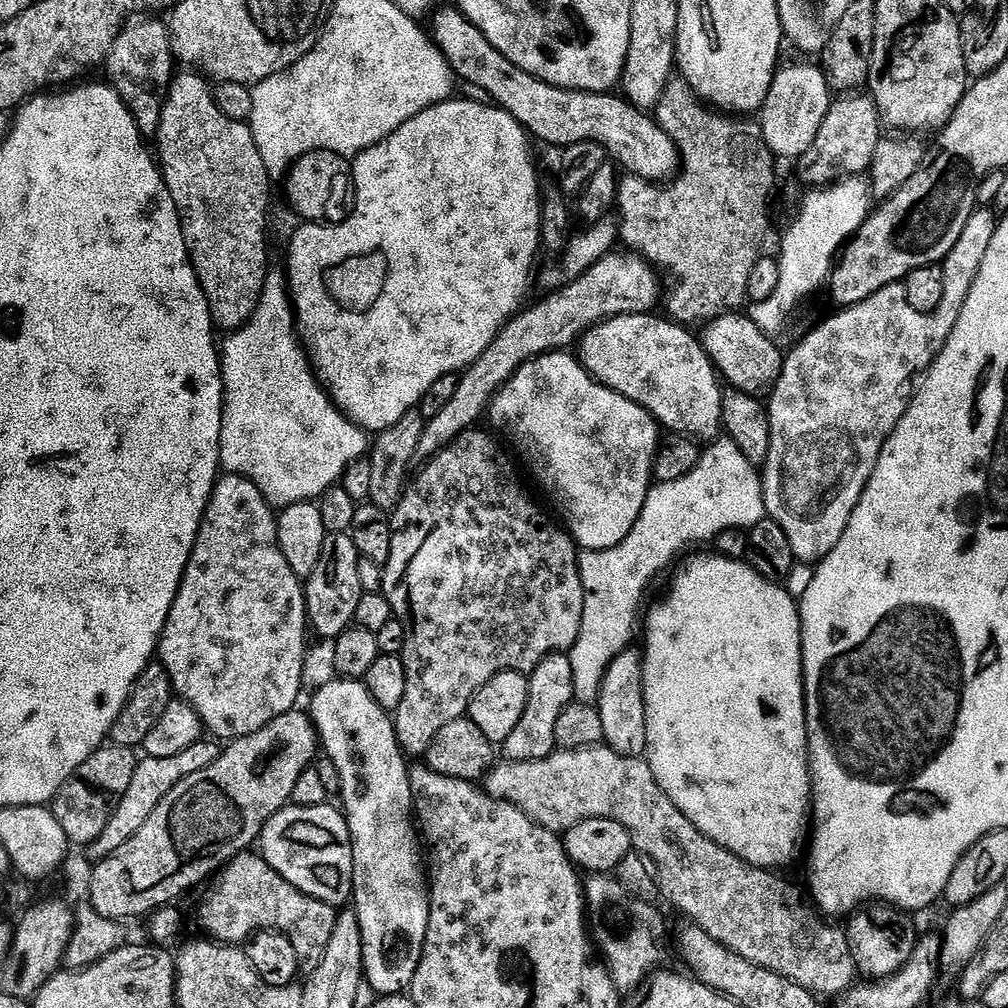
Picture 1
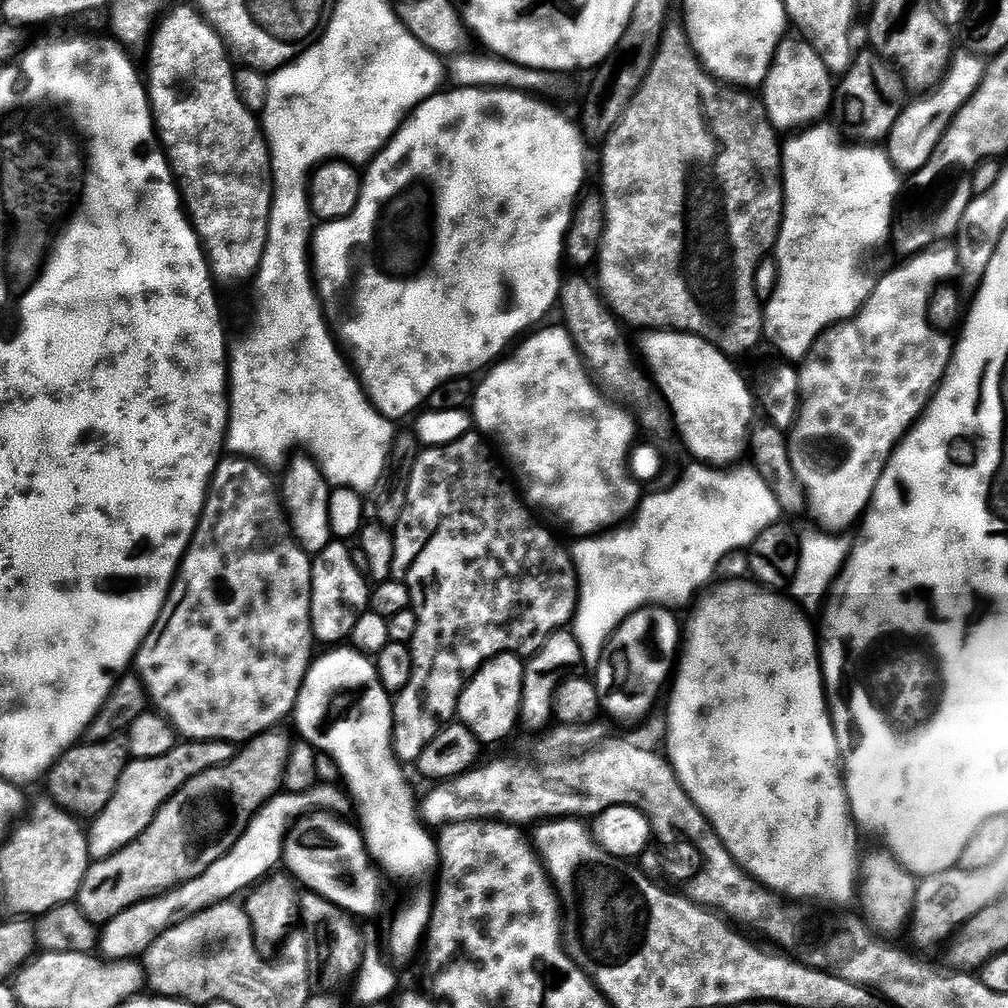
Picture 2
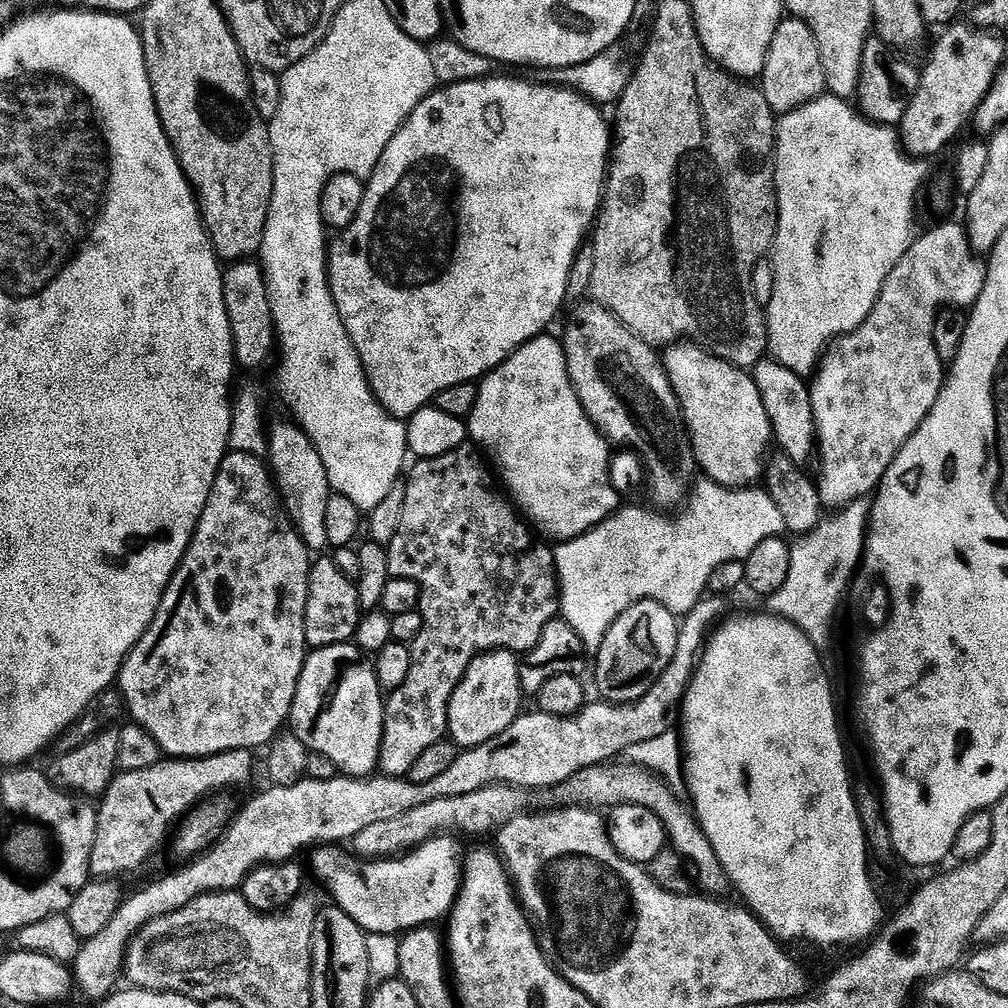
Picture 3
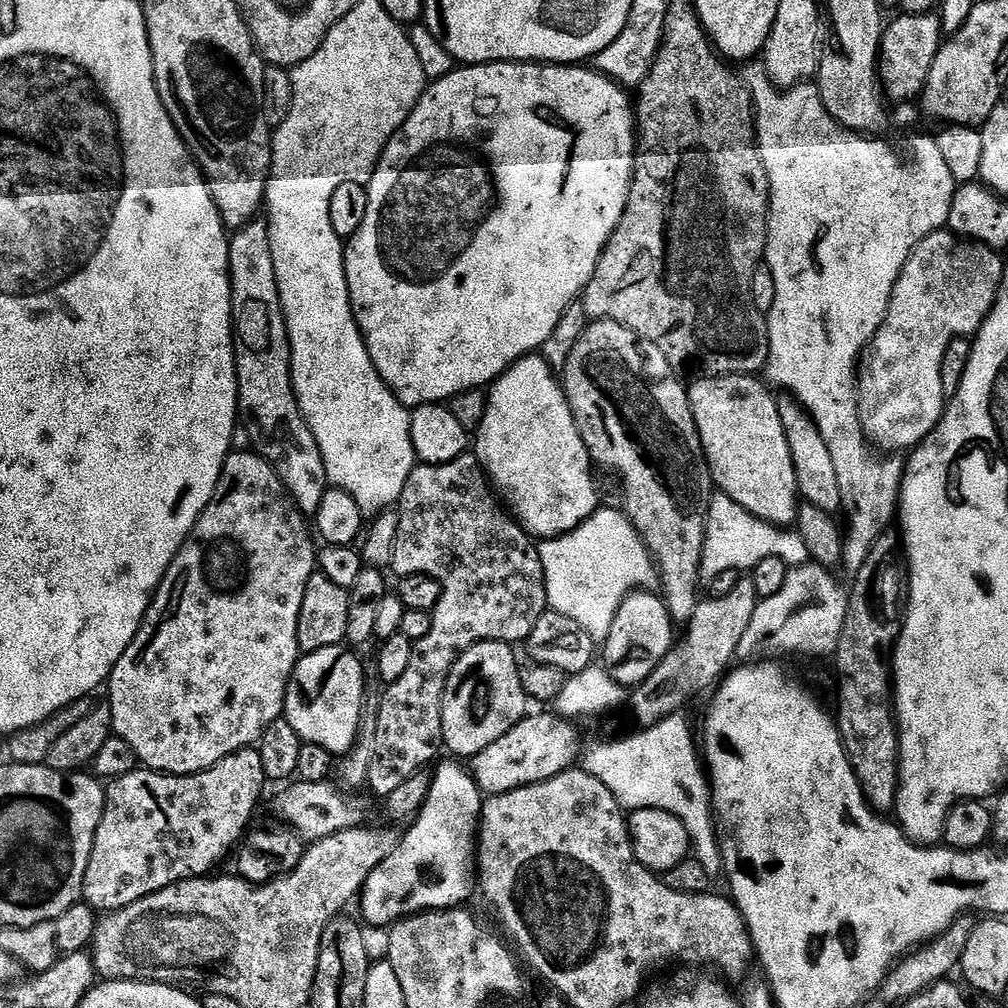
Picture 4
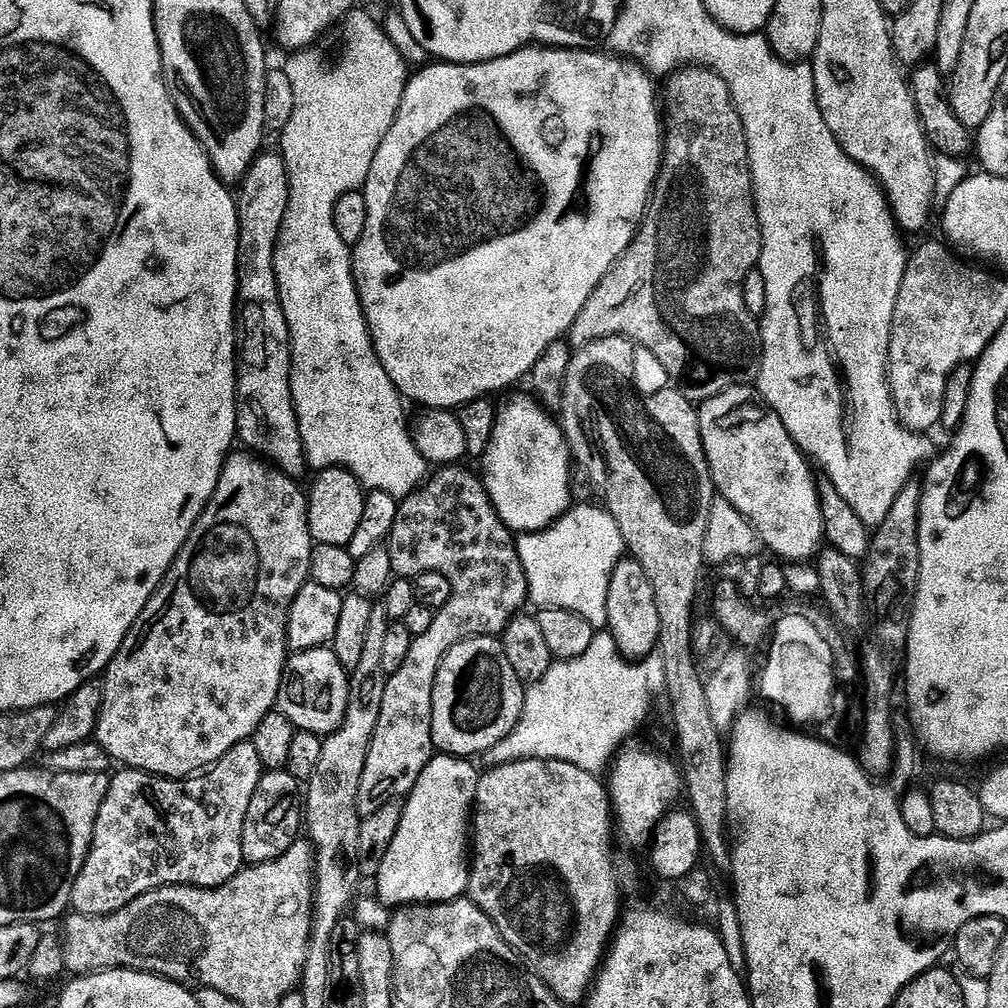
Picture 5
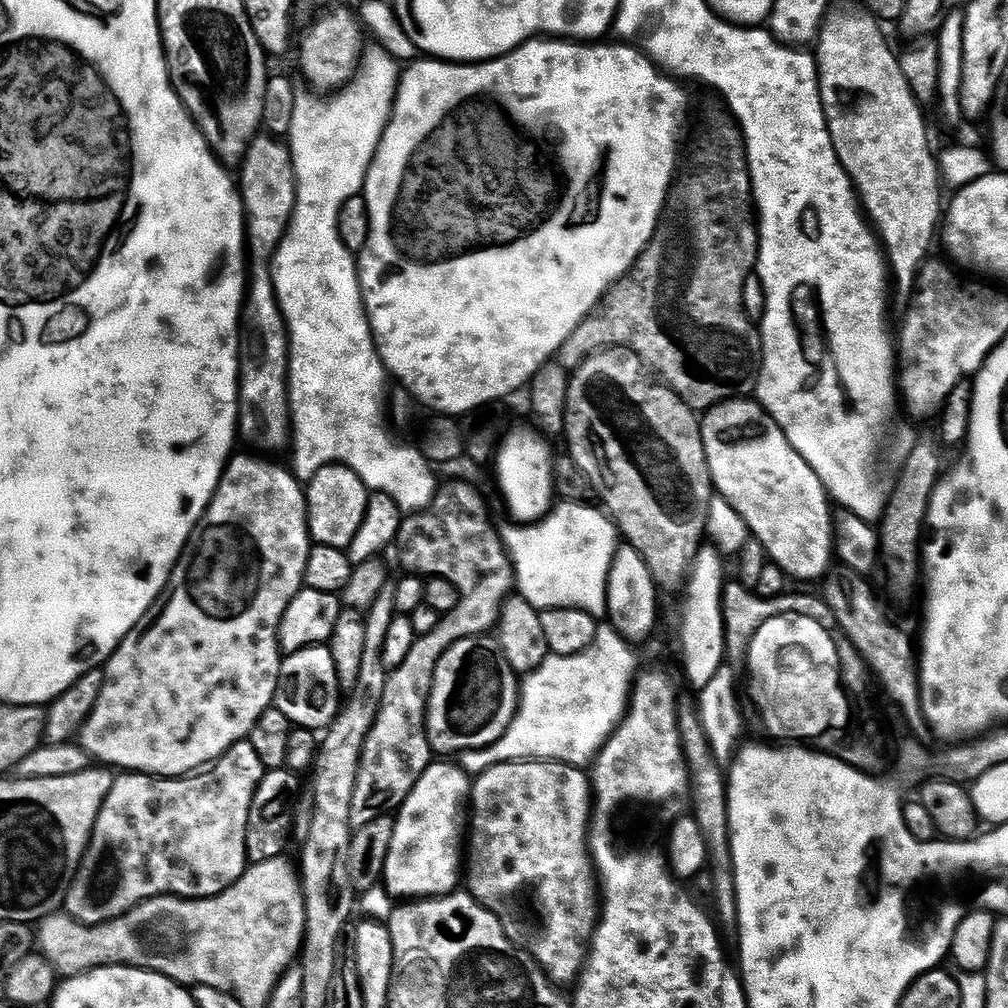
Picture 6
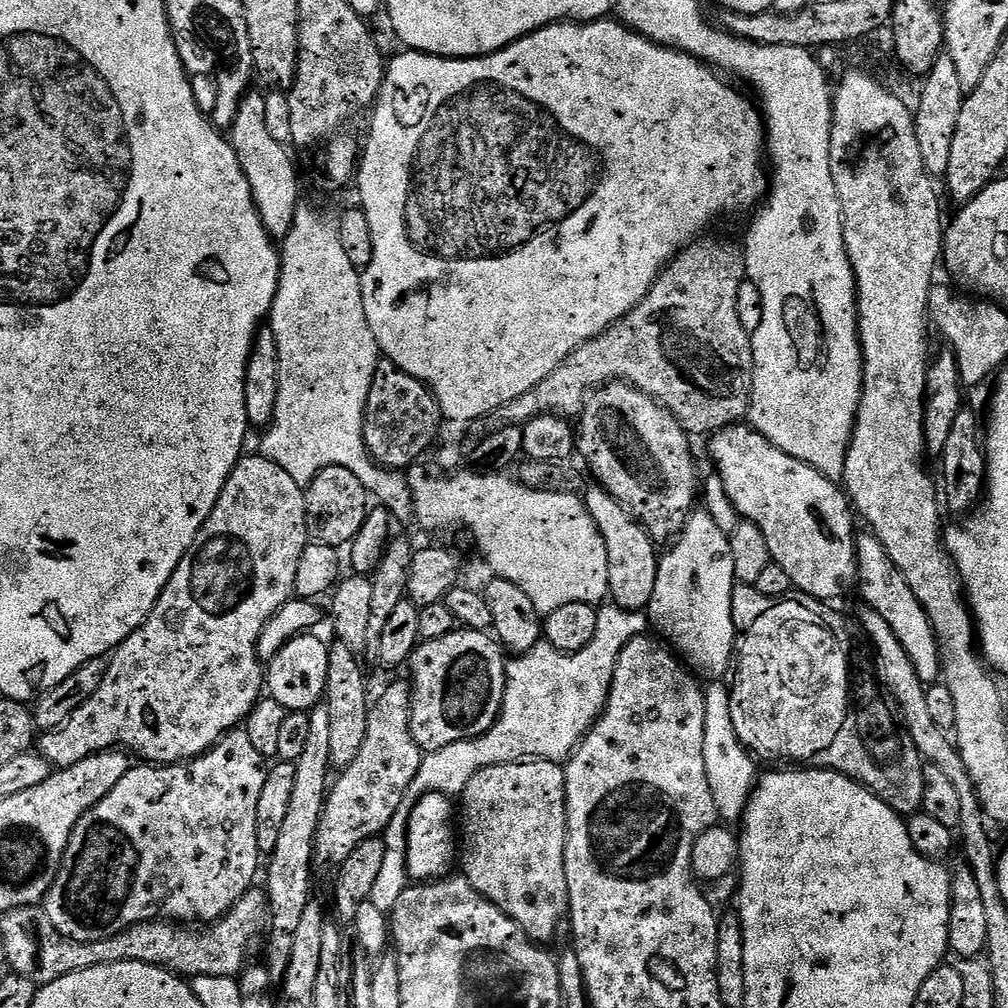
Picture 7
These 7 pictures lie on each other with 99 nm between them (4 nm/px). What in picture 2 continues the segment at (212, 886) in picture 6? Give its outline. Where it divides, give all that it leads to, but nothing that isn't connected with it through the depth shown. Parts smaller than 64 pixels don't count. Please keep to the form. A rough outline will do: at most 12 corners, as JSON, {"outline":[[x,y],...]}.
{"outline":[[178,742],[162,758],[129,759],[114,798],[87,829],[88,854],[130,846],[190,778],[237,745]]}

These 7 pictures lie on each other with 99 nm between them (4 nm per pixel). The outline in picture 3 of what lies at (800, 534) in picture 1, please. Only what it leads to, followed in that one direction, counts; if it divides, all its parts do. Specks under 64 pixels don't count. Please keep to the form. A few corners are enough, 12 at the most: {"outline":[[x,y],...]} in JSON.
{"outline":[[921,233],[810,387],[825,509],[871,497],[934,410],[943,306],[987,263]]}

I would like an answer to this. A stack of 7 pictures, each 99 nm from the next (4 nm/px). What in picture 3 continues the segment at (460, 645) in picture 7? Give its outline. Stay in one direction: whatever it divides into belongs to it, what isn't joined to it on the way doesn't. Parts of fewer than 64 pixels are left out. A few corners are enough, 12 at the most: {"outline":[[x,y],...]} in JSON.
{"outline":[[485,652],[450,698],[448,736],[463,750],[521,715],[520,660]]}

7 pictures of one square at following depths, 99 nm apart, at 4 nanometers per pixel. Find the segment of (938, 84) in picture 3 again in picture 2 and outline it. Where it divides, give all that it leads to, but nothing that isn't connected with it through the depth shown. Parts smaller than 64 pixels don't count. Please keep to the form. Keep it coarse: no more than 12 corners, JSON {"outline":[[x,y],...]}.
{"outline":[[953,55],[942,83],[911,101],[886,151],[897,172],[930,162],[984,81],[985,61]]}

